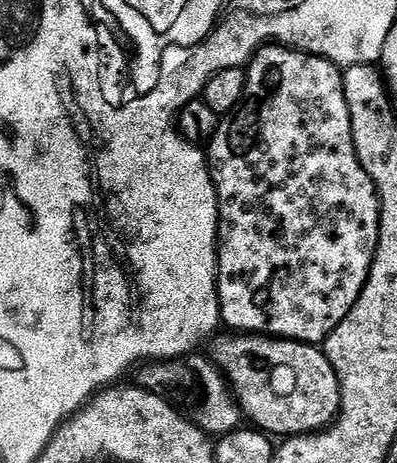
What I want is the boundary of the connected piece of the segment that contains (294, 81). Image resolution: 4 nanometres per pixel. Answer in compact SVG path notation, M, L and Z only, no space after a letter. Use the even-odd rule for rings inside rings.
M263 45L263 48L250 56L245 67L246 83L243 86L242 100L237 110L230 116L232 118L225 123L220 122L214 134L210 136L211 148L206 148L205 158L209 164L211 181L215 184L215 195L219 199L219 230L217 232L217 290L219 292L219 314L224 324L228 323L230 330L235 333L258 333L260 335L270 335L280 339L295 339L299 343L310 343L312 345L326 344L327 339L345 321L345 317L353 309L353 305L359 300L359 294L363 292L363 287L367 283L367 275L371 271L371 262L375 260L375 250L379 244L379 213L381 204L379 193L375 190L375 182L365 173L361 161L355 152L353 145L353 125L349 117L349 105L345 101L345 89L343 88L343 71L336 64L324 59L322 55L309 55L305 51L297 51L293 47L286 45Z

